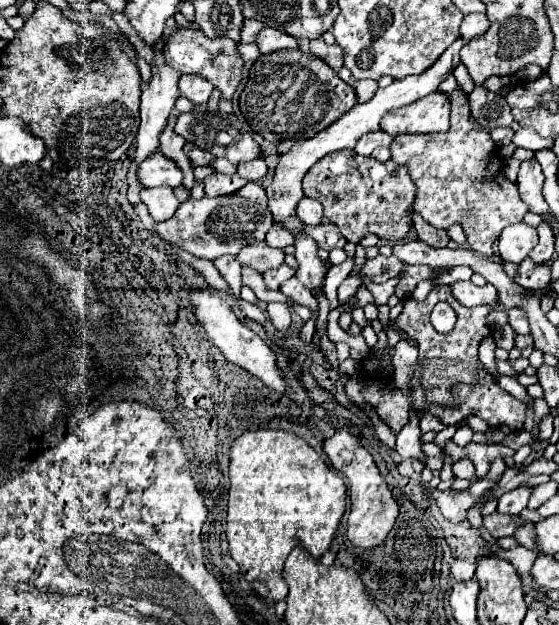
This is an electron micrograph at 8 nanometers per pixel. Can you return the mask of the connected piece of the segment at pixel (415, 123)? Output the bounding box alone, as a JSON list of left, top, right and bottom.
[380,91,450,135]

